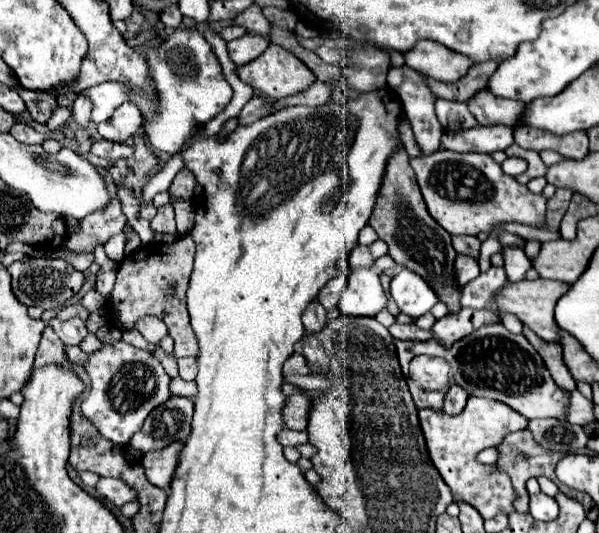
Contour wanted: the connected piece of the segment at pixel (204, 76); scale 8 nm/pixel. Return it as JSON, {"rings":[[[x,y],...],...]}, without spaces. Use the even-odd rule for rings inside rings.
{"rings":[[[176,29],[174,35],[160,45],[160,49],[152,49],[148,53],[146,61],[150,65],[152,81],[160,93],[160,115],[152,121],[144,121],[144,131],[156,149],[178,153],[180,147],[190,139],[194,125],[208,123],[228,105],[232,87],[226,83],[208,41],[196,31]]]}

